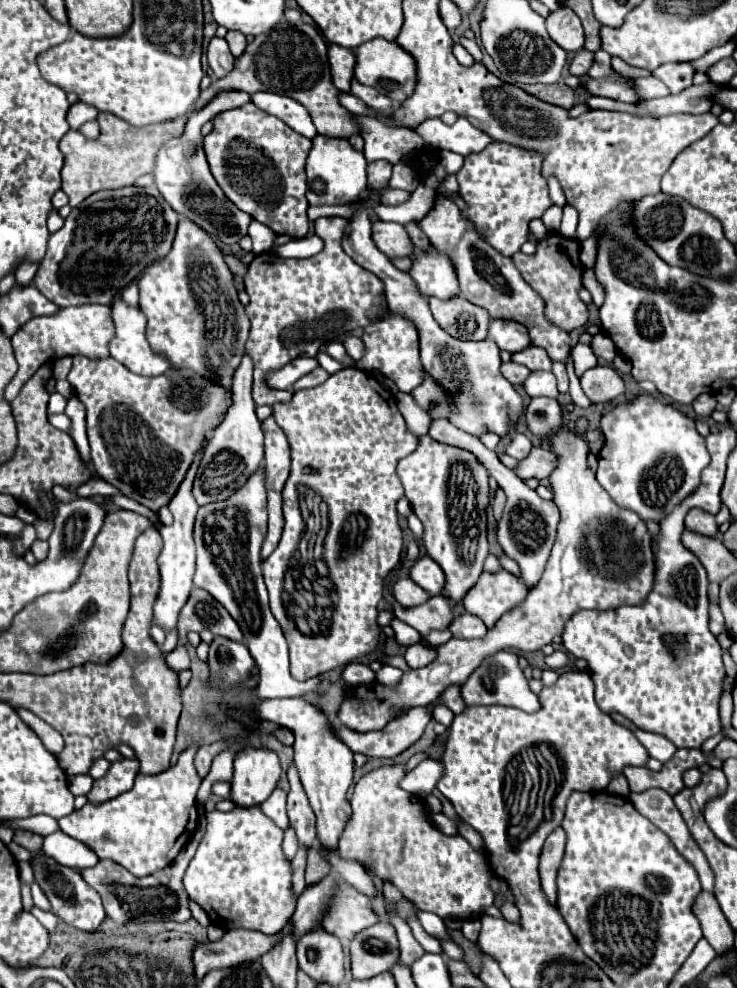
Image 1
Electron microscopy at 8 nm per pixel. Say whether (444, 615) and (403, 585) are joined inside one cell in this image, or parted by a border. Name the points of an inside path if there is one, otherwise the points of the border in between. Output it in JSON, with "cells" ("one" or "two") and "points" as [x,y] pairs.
{"cells":"two","points":[[394,599],[402,606],[411,608],[412,606],[423,604],[431,597]]}

